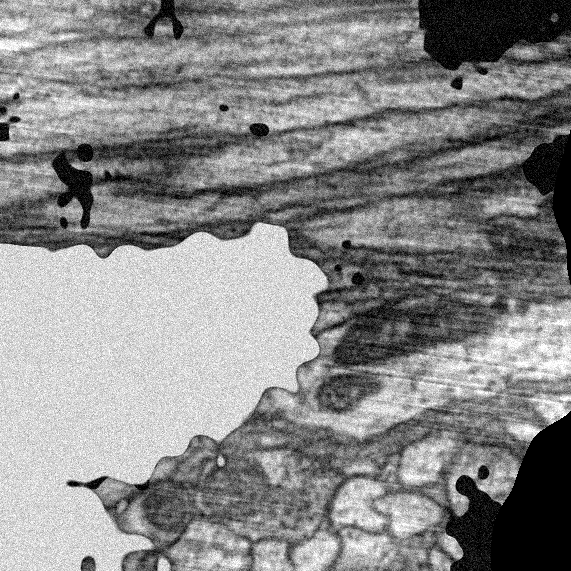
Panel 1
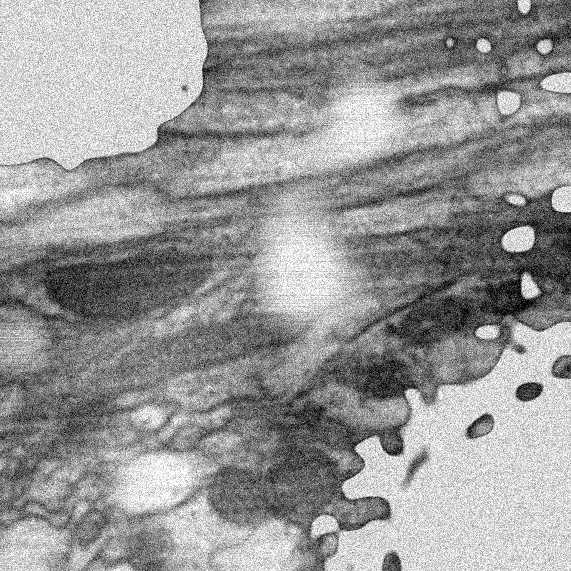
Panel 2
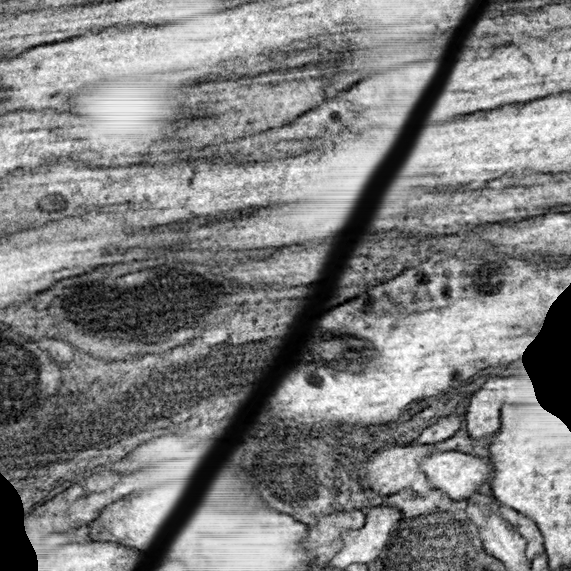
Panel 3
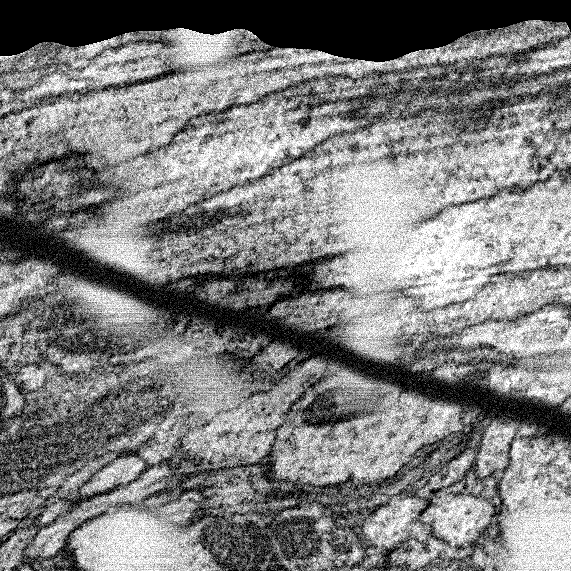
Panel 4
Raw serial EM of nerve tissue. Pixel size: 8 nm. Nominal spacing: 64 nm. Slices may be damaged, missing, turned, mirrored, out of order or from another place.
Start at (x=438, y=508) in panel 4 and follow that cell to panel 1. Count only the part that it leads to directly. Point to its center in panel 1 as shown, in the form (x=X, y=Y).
(x=410, y=513)

